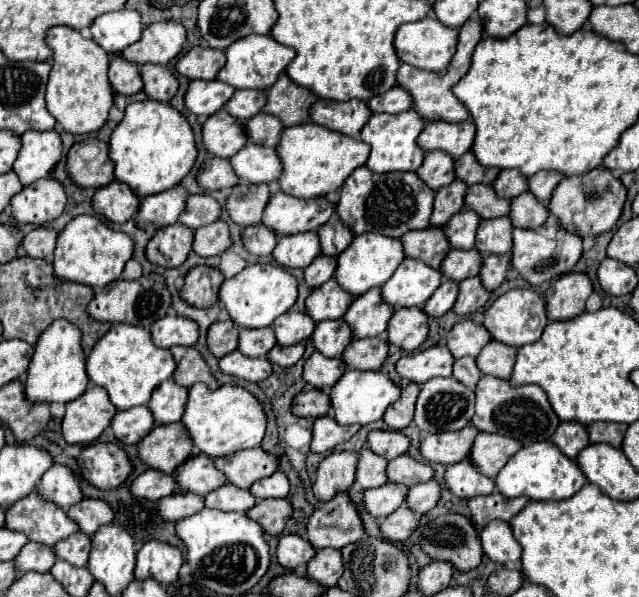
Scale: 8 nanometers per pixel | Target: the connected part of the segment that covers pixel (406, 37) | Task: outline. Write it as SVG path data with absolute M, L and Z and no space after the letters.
M421 19L405 23L397 29L395 51L401 63L409 63L425 71L441 71L449 65L459 29L441 25L437 19Z

